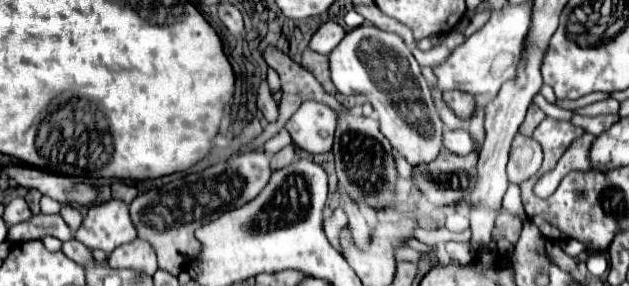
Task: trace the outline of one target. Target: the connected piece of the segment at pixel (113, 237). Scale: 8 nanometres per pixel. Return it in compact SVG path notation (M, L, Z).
M121 200L91 206L75 232L75 238L89 250L99 248L107 254L125 242L133 242L137 238L137 230L129 218L129 206Z

